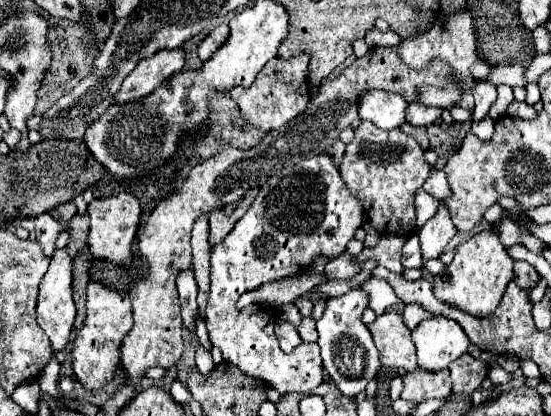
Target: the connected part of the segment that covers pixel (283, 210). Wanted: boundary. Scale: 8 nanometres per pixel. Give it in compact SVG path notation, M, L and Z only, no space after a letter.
M329 154L305 158L305 178L303 172L287 170L281 176L273 176L261 184L259 194L245 216L235 224L231 234L211 250L207 330L211 344L221 350L225 362L235 364L241 372L267 382L267 386L279 390L281 394L309 394L323 382L323 366L317 343L302 342L292 353L286 354L275 338L275 322L269 322L269 318L263 316L265 308L249 306L247 316L239 316L235 302L243 292L257 290L265 282L293 276L302 267L299 262L312 262L315 258L313 254L329 260L337 258L361 226L363 216L365 212L341 180Z

